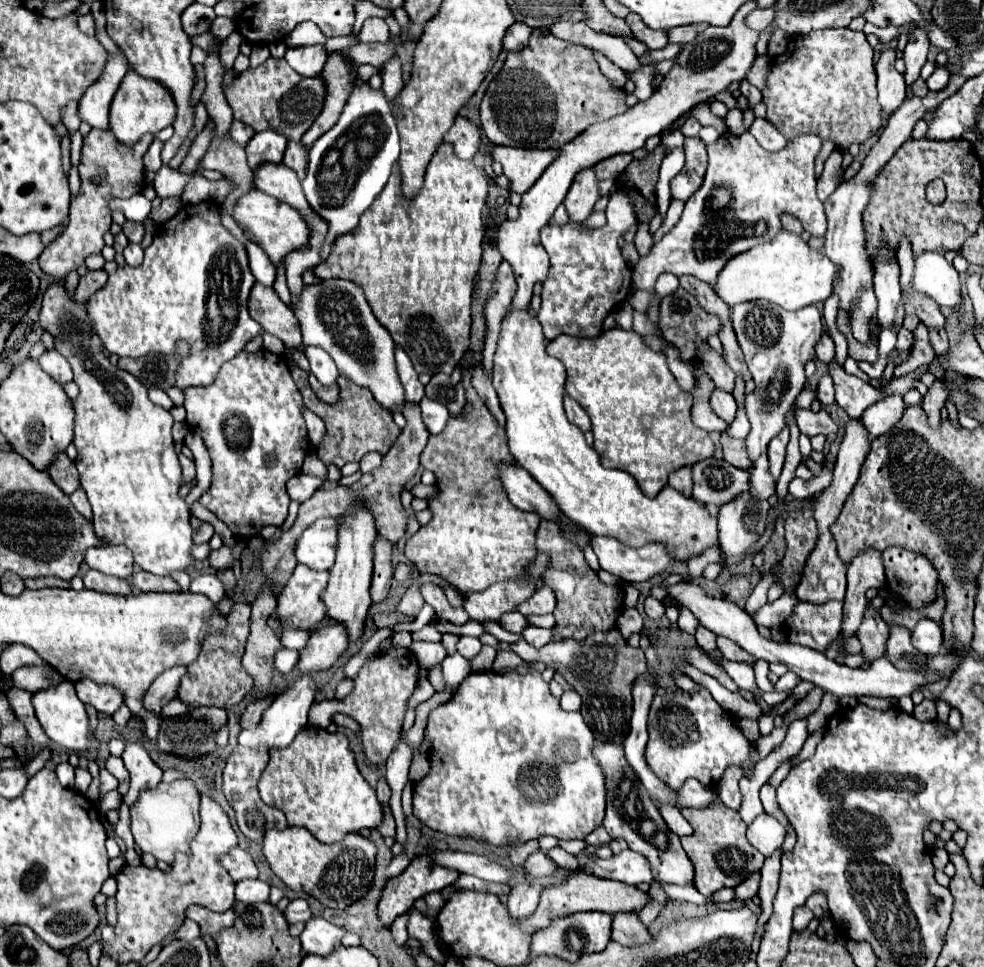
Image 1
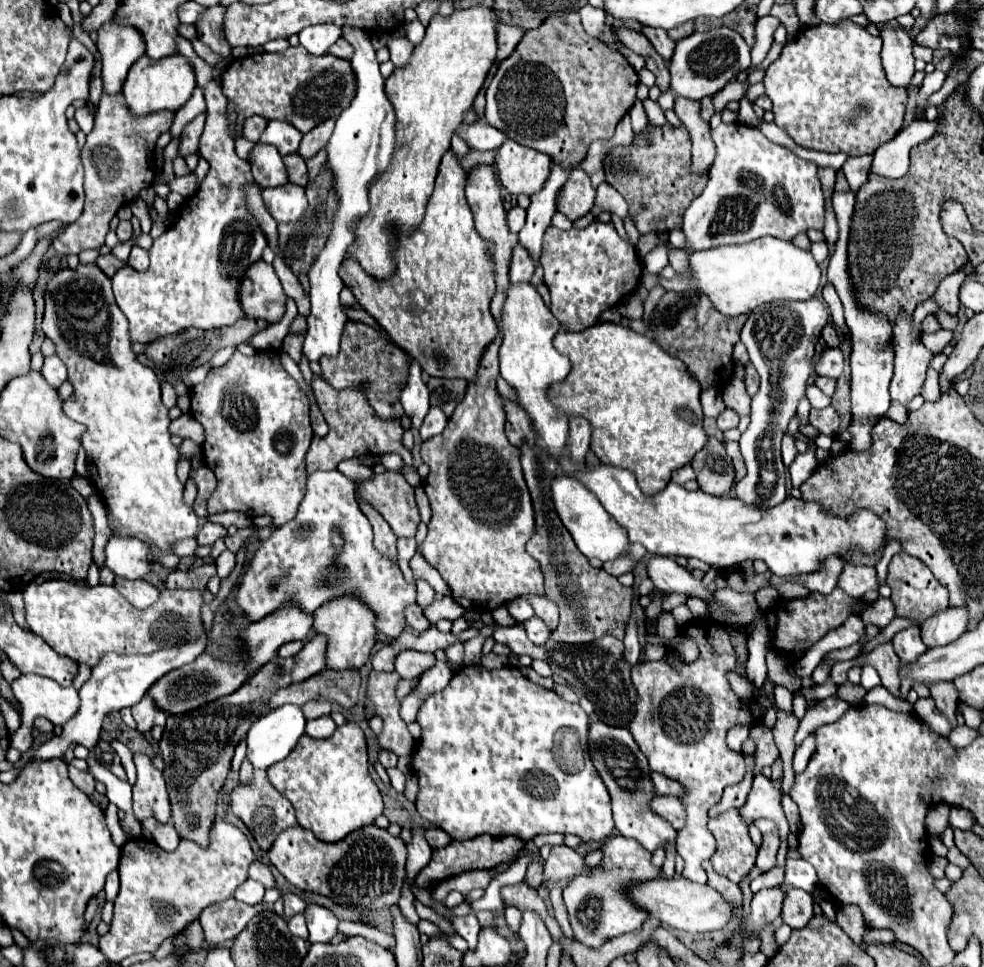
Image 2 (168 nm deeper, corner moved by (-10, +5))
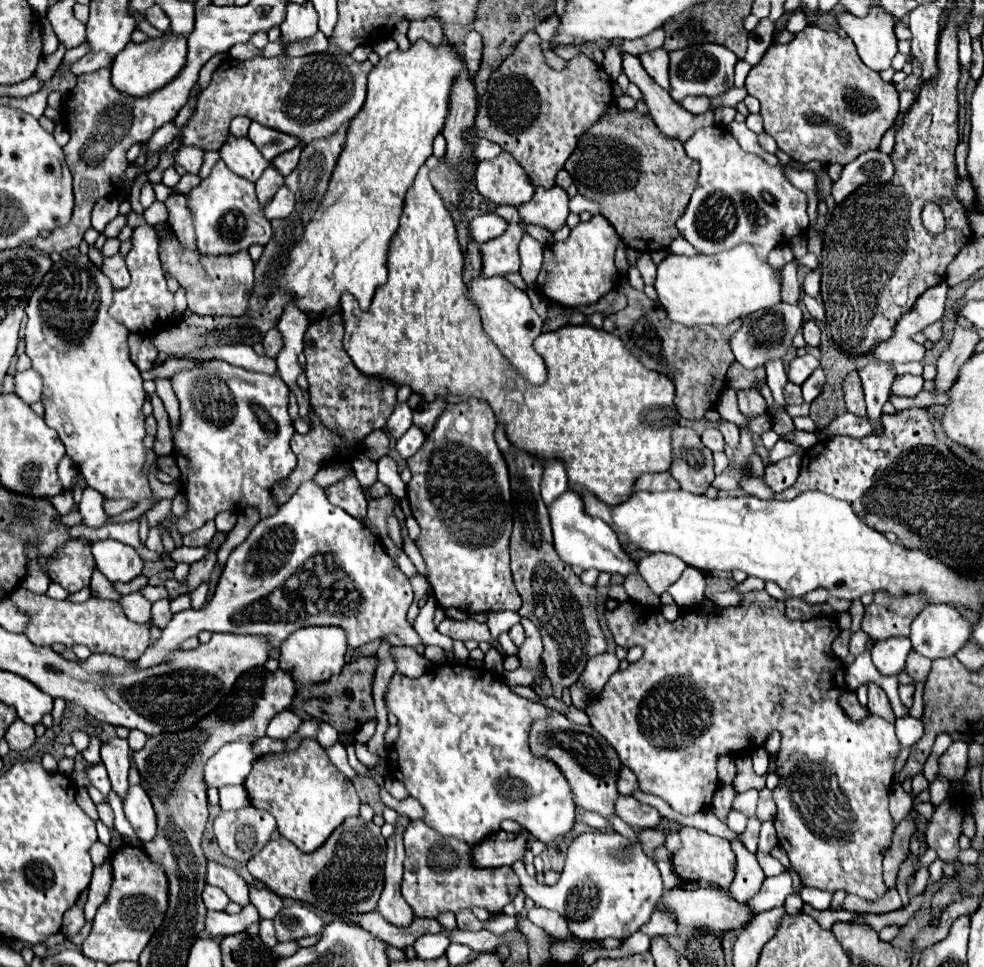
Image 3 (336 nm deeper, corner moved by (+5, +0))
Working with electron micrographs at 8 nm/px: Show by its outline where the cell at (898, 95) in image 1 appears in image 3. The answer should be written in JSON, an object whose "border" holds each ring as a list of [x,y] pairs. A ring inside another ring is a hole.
{"border":[[[873,6],[865,18],[851,16],[849,12],[837,14],[839,26],[857,44],[859,58],[875,72],[891,68],[891,60],[897,54],[897,38],[893,32],[895,18],[881,6]]]}

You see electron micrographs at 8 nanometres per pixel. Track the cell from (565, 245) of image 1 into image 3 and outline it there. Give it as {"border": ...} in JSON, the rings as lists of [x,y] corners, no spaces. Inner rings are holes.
{"border":[[[593,216],[589,222],[579,222],[565,242],[553,242],[543,252],[543,268],[537,278],[541,292],[561,306],[579,308],[595,304],[603,294],[613,290],[619,272],[613,262],[619,236],[603,216]]]}

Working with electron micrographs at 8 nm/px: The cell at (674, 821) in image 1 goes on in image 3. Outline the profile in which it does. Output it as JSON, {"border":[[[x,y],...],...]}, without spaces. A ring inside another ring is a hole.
{"border":[[[619,796],[615,802],[615,810],[623,822],[627,822],[629,826],[639,828],[639,830],[655,828],[661,820],[661,814],[653,806],[641,804],[633,796]]]}

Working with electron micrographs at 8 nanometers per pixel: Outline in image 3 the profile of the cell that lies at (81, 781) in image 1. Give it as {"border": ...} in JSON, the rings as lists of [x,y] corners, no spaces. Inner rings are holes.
{"border":[[[91,738],[89,748],[81,752],[87,764],[97,764],[97,762],[101,762],[101,758],[99,758],[99,746],[101,746],[101,742],[99,742],[97,738]]]}

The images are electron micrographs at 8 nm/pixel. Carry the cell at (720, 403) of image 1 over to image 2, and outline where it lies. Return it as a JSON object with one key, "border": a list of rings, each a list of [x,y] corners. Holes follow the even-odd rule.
{"border":[[[734,411],[720,413],[720,417],[718,417],[718,429],[720,431],[728,431],[728,429],[734,429],[734,427],[738,427],[738,415]]]}

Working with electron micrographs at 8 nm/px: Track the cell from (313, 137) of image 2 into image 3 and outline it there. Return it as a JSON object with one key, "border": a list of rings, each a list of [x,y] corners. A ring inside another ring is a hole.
{"border":[[[297,146],[297,148],[293,148],[291,152],[283,152],[281,156],[273,158],[271,164],[273,164],[283,176],[287,176],[287,174],[293,172],[293,168],[297,166],[297,162],[299,162],[299,154],[301,154],[301,148]]]}

